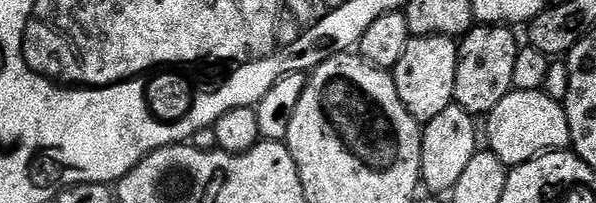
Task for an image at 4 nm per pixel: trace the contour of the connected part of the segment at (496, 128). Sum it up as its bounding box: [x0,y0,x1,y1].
[485,89,571,169]

